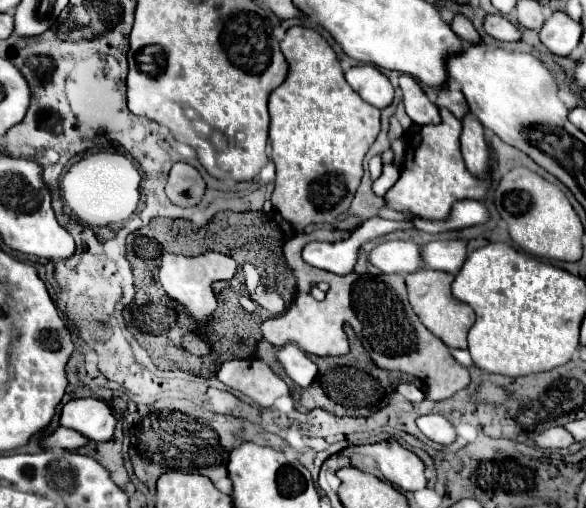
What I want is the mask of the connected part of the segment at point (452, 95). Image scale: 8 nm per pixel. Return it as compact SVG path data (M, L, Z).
M447 86L439 90L435 104L439 108L449 108L457 118L463 118L467 114L467 110L469 110L467 102L465 102L465 96L459 90L451 90Z

